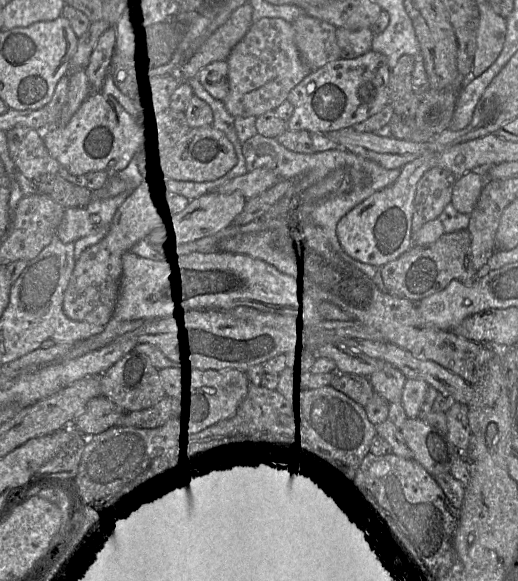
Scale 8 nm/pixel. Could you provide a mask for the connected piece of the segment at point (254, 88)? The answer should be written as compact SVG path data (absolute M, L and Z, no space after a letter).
M264 17L252 23L227 59L230 89L223 101L231 115L258 118L275 111L287 100L290 91L311 72L301 60L294 37L292 23L282 18Z

